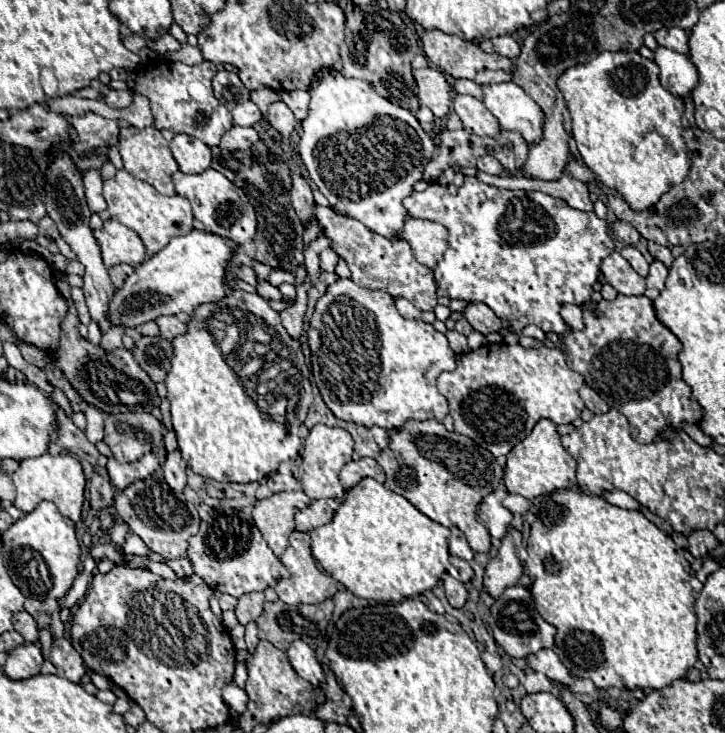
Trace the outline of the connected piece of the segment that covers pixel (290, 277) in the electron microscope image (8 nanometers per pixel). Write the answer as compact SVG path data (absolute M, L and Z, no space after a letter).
M274 271L274 274L270 274L270 282L274 284L274 286L280 286L280 284L287 282L290 284L296 285L296 276L292 274L292 272L285 271Z

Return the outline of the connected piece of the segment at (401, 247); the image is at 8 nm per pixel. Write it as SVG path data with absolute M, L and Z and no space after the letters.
M316 206L314 214L316 214L316 220L318 220L322 232L334 242L336 254L348 262L352 280L358 286L370 288L370 290L386 290L392 298L404 296L418 310L434 310L434 306L438 302L436 302L436 282L434 282L432 270L414 260L412 248L406 240L402 240L402 238L388 240L388 238L368 230L356 218L336 214L332 208Z

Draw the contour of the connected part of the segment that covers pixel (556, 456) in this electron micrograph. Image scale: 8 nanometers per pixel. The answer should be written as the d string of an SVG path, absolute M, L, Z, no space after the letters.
M540 420L534 430L510 450L504 484L508 492L520 494L530 500L554 490L570 490L576 486L576 460L564 450L554 422Z

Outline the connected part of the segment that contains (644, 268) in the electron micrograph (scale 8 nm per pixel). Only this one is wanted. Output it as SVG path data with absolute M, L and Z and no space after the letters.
M624 246L620 250L620 254L624 254L624 258L630 262L630 266L640 274L640 276L646 276L648 274L648 262L644 260L644 256L634 248L634 246Z

